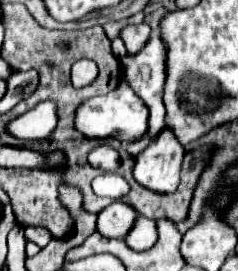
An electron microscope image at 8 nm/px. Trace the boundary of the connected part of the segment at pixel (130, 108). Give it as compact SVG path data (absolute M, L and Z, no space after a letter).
M121 82L113 92L103 94L103 96L93 96L87 98L85 102L81 102L75 110L75 118L73 118L73 128L77 132L81 132L85 138L91 140L103 140L103 138L117 138L123 144L135 142L141 136L145 136L147 132L147 116L149 110L145 106L145 102L133 94L133 90Z

